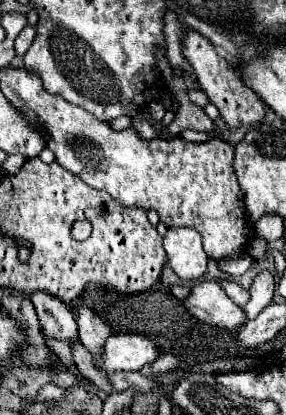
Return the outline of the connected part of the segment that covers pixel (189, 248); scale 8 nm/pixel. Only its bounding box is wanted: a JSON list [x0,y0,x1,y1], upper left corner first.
[163,226,207,280]

